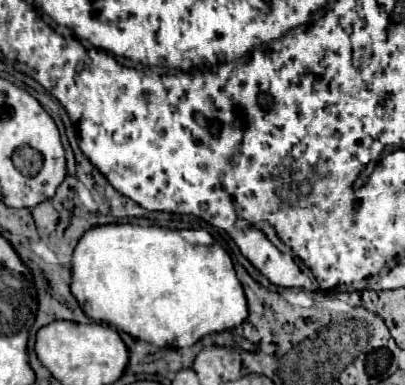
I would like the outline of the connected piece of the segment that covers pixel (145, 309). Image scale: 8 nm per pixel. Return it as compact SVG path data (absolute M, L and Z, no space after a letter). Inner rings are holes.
M98 225L88 229L76 249L74 249L74 257L72 257L72 295L76 297L76 301L80 303L82 311L98 323L108 323L136 339L154 343L158 347L190 347L192 343L196 343L198 339L206 337L208 333L216 333L216 331L224 331L224 329L232 329L236 325L240 325L246 317L248 317L248 307L246 307L246 297L244 291L240 287L240 281L236 277L234 265L230 255L214 241L214 237L206 231L206 229L164 229L164 227L140 227L140 225Z

